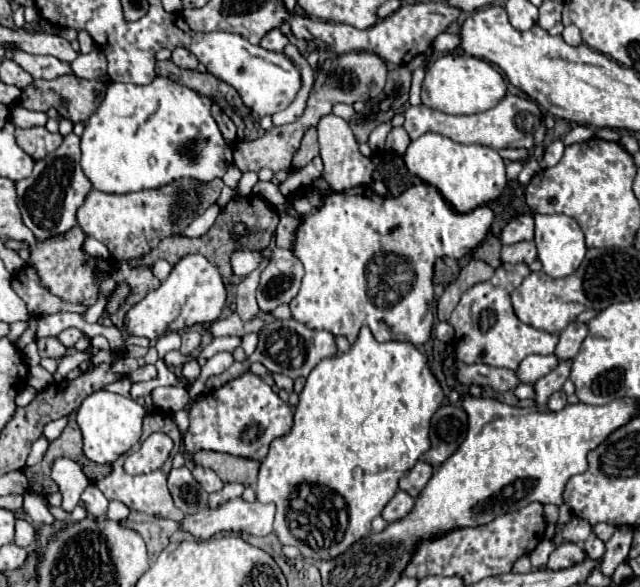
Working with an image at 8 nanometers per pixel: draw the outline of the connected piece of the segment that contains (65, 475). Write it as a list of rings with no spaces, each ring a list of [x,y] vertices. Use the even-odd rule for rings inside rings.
[[[61,457],[61,459],[57,459],[53,463],[51,478],[57,483],[61,495],[63,495],[61,507],[65,511],[73,511],[73,505],[77,505],[81,493],[89,485],[89,481],[83,475],[83,471],[79,469],[79,465],[75,461],[71,461],[71,459]]]

